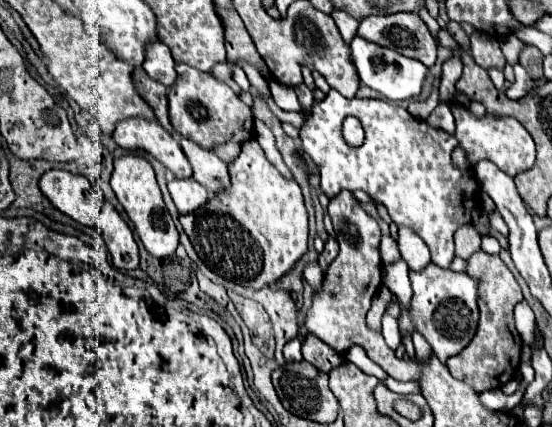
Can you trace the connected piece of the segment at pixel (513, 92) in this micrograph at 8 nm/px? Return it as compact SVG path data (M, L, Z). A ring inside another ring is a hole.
M514 65L514 73L516 73L516 81L506 89L506 95L512 99L518 99L518 97L524 97L534 87L534 81L530 79L530 75L524 71L522 65Z

